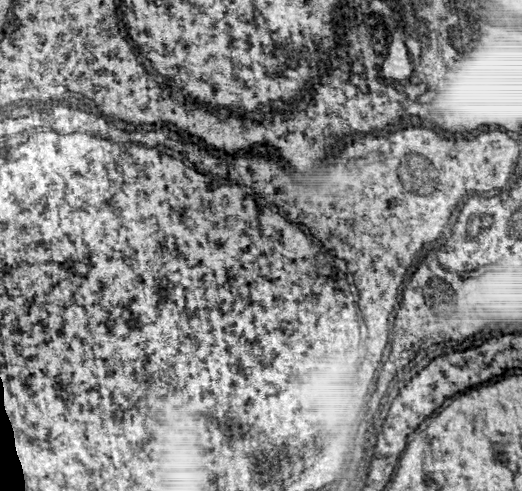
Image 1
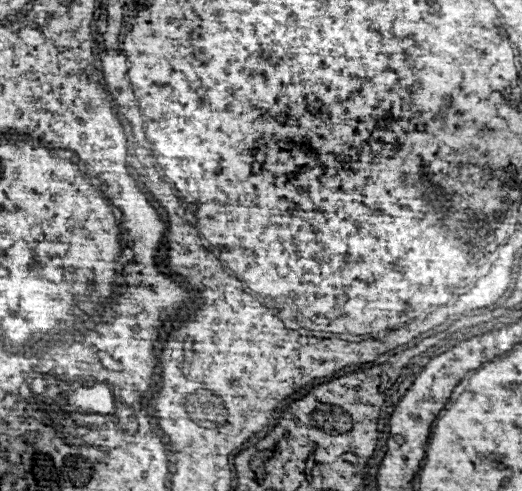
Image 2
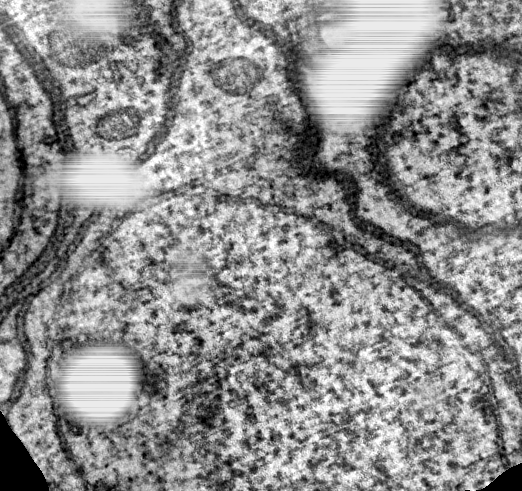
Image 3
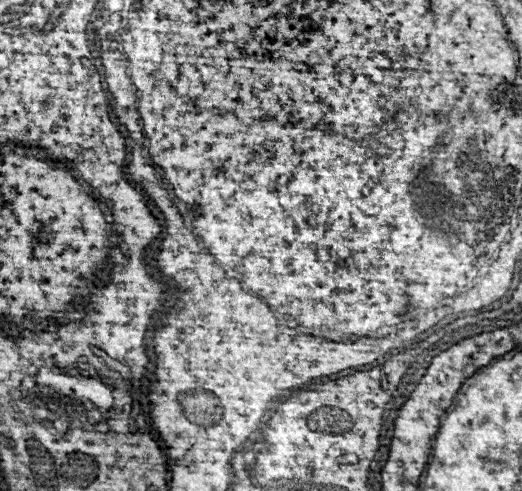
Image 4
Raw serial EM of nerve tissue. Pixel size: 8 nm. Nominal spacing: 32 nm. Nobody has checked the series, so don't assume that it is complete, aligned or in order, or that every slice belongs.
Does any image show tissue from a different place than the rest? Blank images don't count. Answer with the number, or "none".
none

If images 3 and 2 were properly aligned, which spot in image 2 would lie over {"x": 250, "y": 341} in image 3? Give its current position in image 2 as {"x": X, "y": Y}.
{"x": 315, "y": 166}

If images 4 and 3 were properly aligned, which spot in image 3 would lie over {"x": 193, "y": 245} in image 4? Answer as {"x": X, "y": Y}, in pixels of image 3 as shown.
{"x": 321, "y": 214}

